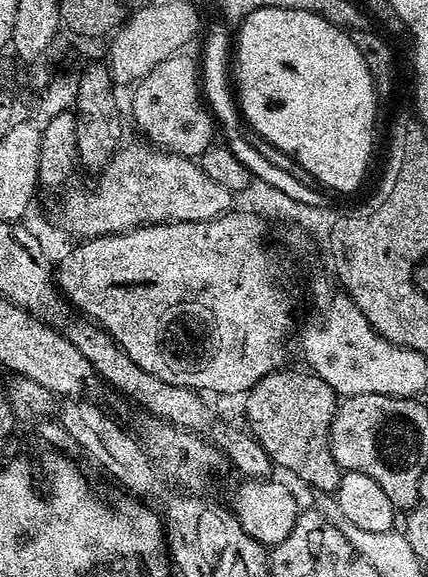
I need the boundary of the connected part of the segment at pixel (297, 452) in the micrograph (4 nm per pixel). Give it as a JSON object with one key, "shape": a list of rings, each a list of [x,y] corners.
{"shape":[[[305,369],[289,370],[273,371],[244,396],[248,430],[280,470],[282,467],[290,471],[295,478],[314,487],[314,492],[336,492],[343,472],[331,453],[329,430],[339,406],[339,396],[323,377]]]}

